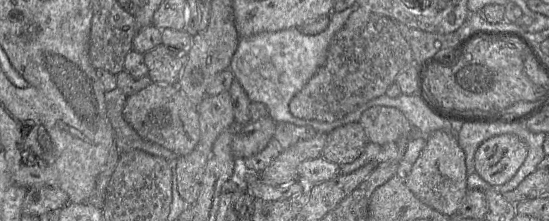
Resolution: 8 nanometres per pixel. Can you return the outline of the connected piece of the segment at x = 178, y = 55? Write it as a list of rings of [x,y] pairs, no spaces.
[[[161,43],[144,54],[148,68],[147,76],[153,83],[176,85],[187,60],[187,54]]]

